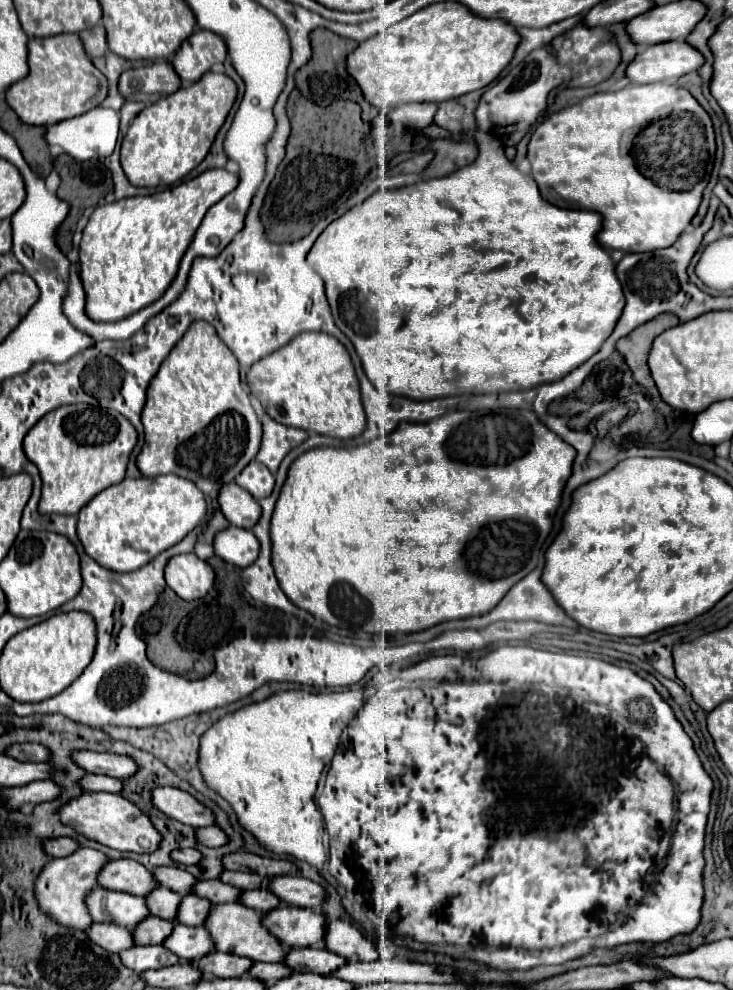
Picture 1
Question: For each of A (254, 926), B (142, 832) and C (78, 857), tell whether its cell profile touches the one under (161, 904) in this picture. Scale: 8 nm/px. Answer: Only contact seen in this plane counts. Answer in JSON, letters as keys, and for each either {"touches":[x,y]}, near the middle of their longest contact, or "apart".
{"A":"apart","B":"apart","C":"apart"}

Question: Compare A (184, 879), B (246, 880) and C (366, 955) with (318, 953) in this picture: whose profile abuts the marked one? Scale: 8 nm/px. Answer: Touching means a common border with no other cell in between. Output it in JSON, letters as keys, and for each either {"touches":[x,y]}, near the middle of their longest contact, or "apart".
{"A":"apart","B":"apart","C":{"touches":[335,953]}}

